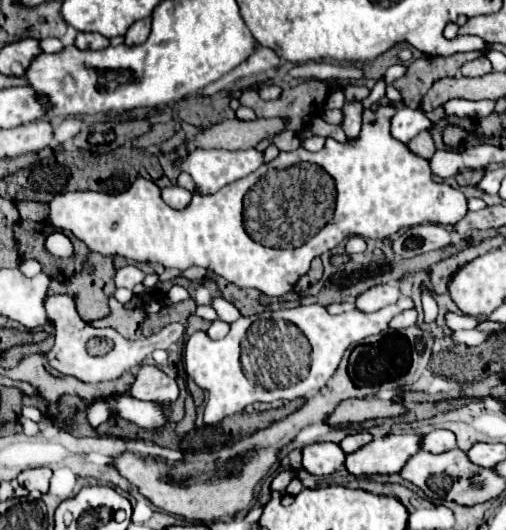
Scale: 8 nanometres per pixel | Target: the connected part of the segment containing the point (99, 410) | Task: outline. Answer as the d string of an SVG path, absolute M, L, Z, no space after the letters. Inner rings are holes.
M100 400L100 402L94 402L92 406L90 406L90 414L88 414L88 420L90 420L90 424L96 428L96 426L100 426L104 420L108 418L108 412L106 412L106 404ZM92 416L96 416L98 418L98 424L94 424L92 422Z

